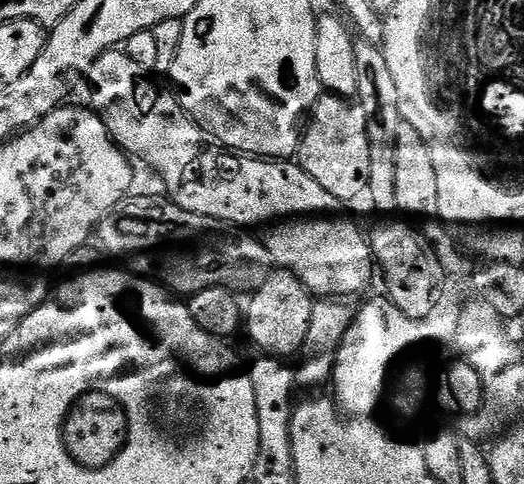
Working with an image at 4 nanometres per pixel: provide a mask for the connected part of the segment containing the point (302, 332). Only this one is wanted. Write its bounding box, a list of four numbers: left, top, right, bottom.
[243,269,314,357]

